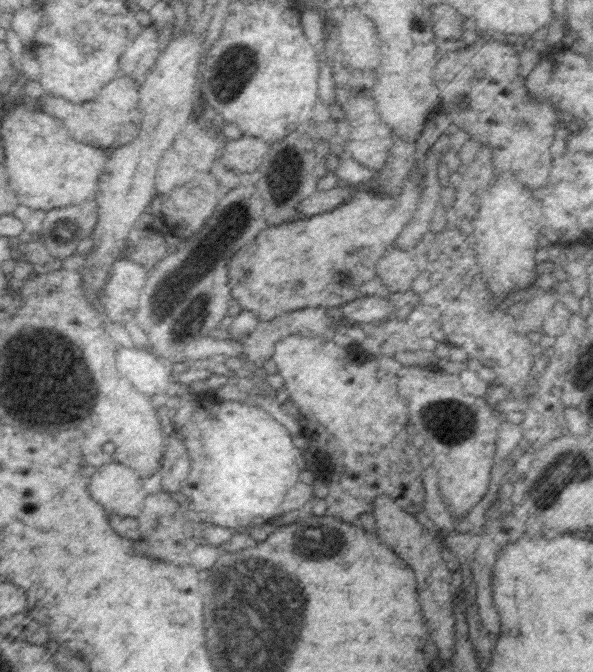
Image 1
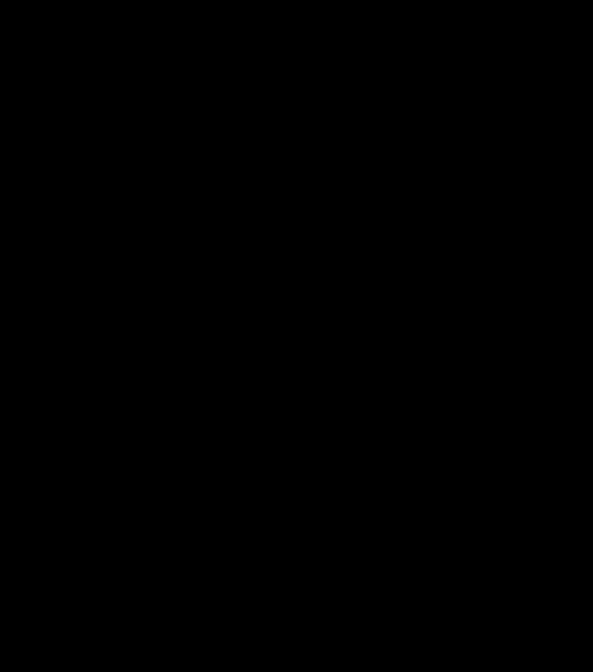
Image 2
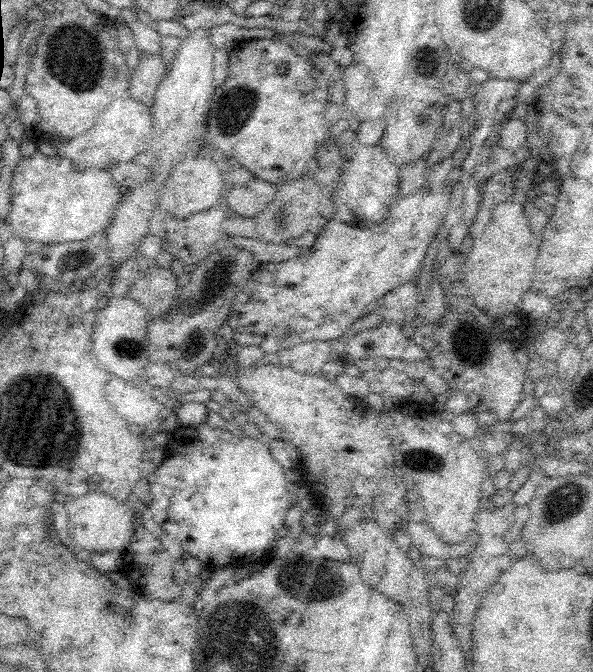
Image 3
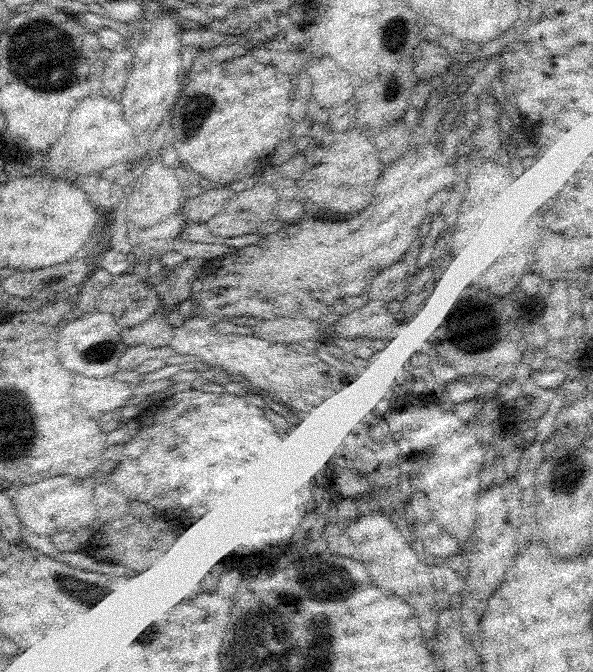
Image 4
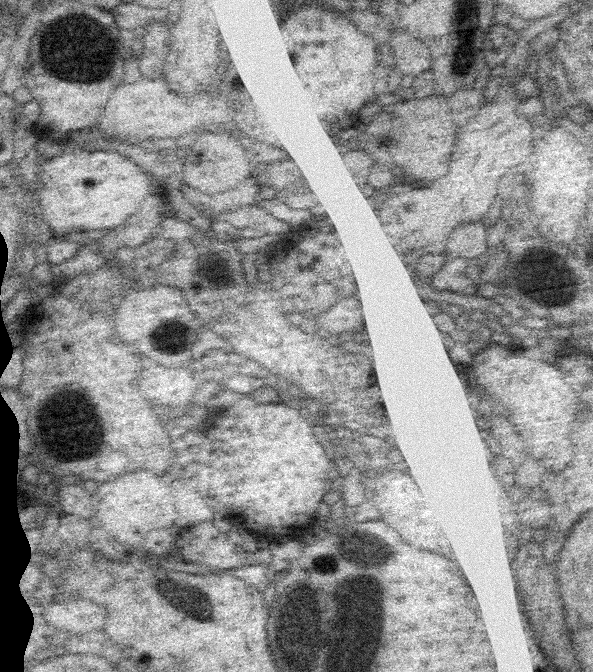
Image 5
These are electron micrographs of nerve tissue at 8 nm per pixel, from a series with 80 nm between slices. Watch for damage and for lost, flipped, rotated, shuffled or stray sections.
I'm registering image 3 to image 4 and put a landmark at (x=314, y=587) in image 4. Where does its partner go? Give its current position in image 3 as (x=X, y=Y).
(x=297, y=585)

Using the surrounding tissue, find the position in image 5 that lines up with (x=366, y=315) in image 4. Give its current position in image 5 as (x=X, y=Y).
(x=450, y=280)

